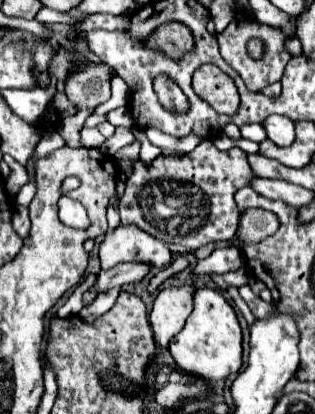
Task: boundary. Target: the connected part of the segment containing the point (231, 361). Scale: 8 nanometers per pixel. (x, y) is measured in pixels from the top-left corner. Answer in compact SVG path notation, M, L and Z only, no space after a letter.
M199 288L193 294L193 312L189 314L183 330L169 342L169 352L181 372L203 380L219 380L241 370L241 340L235 310L227 304L227 300L211 288Z

